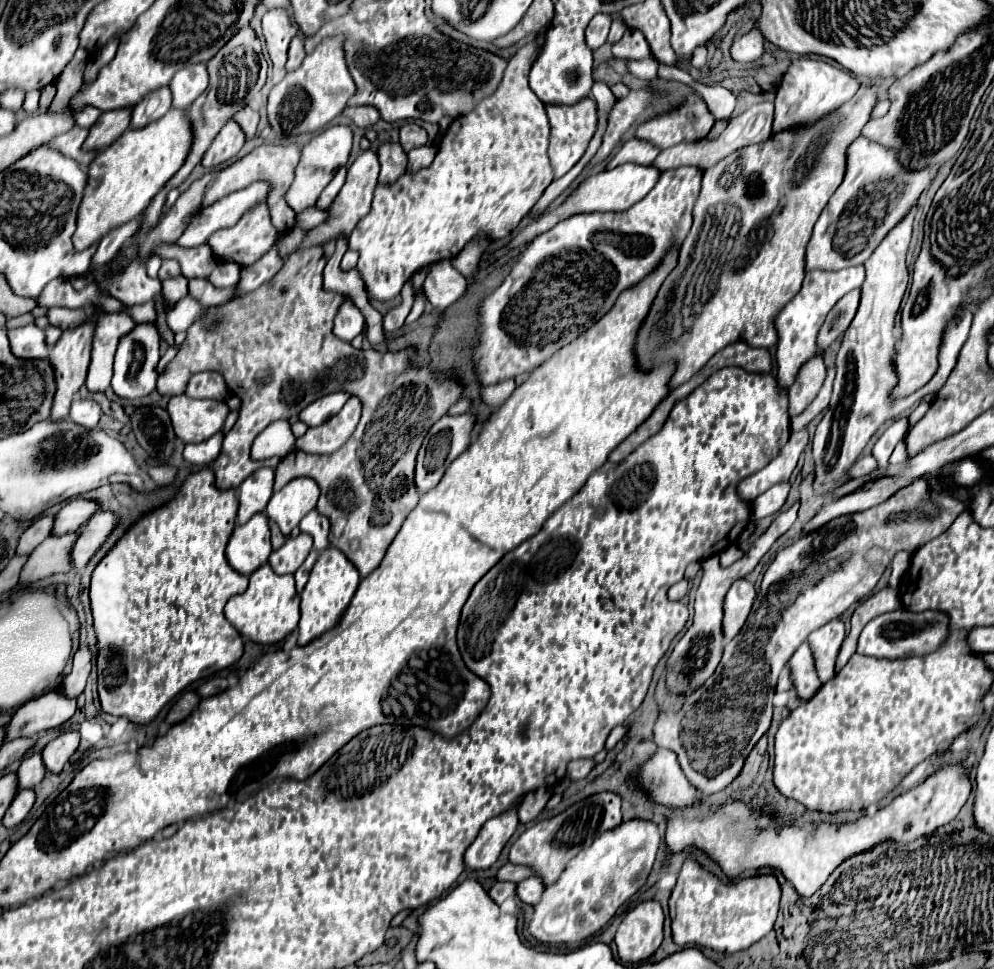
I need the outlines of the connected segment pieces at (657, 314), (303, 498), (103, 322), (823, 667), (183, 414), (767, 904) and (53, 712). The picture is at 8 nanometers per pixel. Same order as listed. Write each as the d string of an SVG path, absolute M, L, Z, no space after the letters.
M861 85L857 95L845 103L843 109L837 109L837 113L821 121L821 125L813 125L809 133L775 133L761 145L749 145L727 155L721 163L703 173L703 187L693 209L695 221L689 237L679 251L675 269L657 291L649 313L637 331L635 359L639 369L647 371L673 361L675 373L669 383L673 389L687 383L717 351L731 343L745 341L751 347L777 345L775 317L801 289L805 275L805 247L811 229L835 189L841 185L845 175L843 153L849 141L857 139L861 127L869 121L875 101L875 87Z
M295 477L281 491L273 493L267 505L267 515L273 519L283 535L291 535L291 531L299 525L299 521L317 505L319 485L311 477Z
M103 313L97 317L91 365L89 365L89 375L85 383L89 391L105 391L109 387L117 341L133 325L135 321L129 319L127 313Z
M839 619L829 621L827 625L819 627L807 637L813 649L813 657L817 657L817 671L821 683L827 683L835 675L835 659L839 655L843 639L845 639L845 625Z
M173 395L167 411L171 415L173 429L183 443L201 443L223 429L229 407L225 401Z
M687 855L669 899L673 941L681 947L709 947L721 953L747 949L771 931L777 919L779 901L781 885L773 873L723 881L707 871L693 855Z
M49 691L39 699L21 705L9 725L5 727L5 741L17 737L31 737L45 729L65 723L77 711L77 701L63 697L63 693Z

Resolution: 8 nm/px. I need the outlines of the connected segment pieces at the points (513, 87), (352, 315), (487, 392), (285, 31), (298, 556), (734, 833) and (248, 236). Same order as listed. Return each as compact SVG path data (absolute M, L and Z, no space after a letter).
M533 39L511 57L497 93L481 101L469 115L459 117L451 123L451 127L441 139L435 161L427 169L421 169L417 173L405 173L389 187L377 185L371 211L357 223L349 237L349 249L359 251L357 267L373 299L395 299L403 283L417 270L451 259L463 249L469 239L477 235L487 233L495 241L507 237L529 213L545 187L553 181L553 169L547 157L551 129L549 117L543 101L529 87L529 69L533 65L535 51L537 41Z
M345 297L334 319L333 333L343 341L353 341L353 337L357 337L363 331L363 323L365 319L361 311L353 305L349 297Z
M513 379L501 381L501 383L497 383L497 385L483 387L483 389L481 389L481 397L483 397L483 401L485 401L491 409L497 409L497 407L501 407L501 405L513 395L515 387L517 387L517 385L515 385Z
M271 9L263 15L263 35L267 39L269 55L273 61L273 75L281 77L285 73L287 47L295 35L285 9Z
M299 533L297 537L289 537L281 549L269 555L269 563L275 573L295 573L301 563L307 559L309 551L313 547L313 537L307 533Z
M951 763L935 771L921 785L895 797L887 807L879 809L873 817L861 817L847 825L815 825L815 839L807 841L805 831L795 825L767 825L763 831L755 823L755 813L743 803L731 803L715 811L705 821L685 821L683 817L669 819L667 823L667 847L669 851L681 851L687 847L699 847L707 851L715 861L721 863L725 875L737 877L745 869L771 865L789 879L789 883L803 897L813 895L833 873L833 869L851 857L853 853L871 849L873 845L893 839L899 843L909 843L921 835L933 833L939 825L949 823L957 817L971 793L971 767L963 763Z
M257 205L231 229L221 229L209 237L217 259L231 259L239 265L253 265L275 241L277 229L271 225L267 205Z

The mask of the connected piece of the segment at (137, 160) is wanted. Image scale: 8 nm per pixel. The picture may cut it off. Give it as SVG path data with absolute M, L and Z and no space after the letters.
M171 109L161 119L143 129L127 129L115 143L99 151L87 171L87 185L77 211L73 249L85 251L99 243L109 231L133 221L157 195L157 191L177 173L189 153L189 121L185 111Z

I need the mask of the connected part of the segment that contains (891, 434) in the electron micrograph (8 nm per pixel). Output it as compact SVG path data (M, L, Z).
M901 417L901 419L895 419L895 423L879 437L879 441L875 443L873 447L873 457L877 459L879 467L885 471L889 467L889 457L895 449L895 445L903 439L905 431L909 429L909 419L907 417Z

